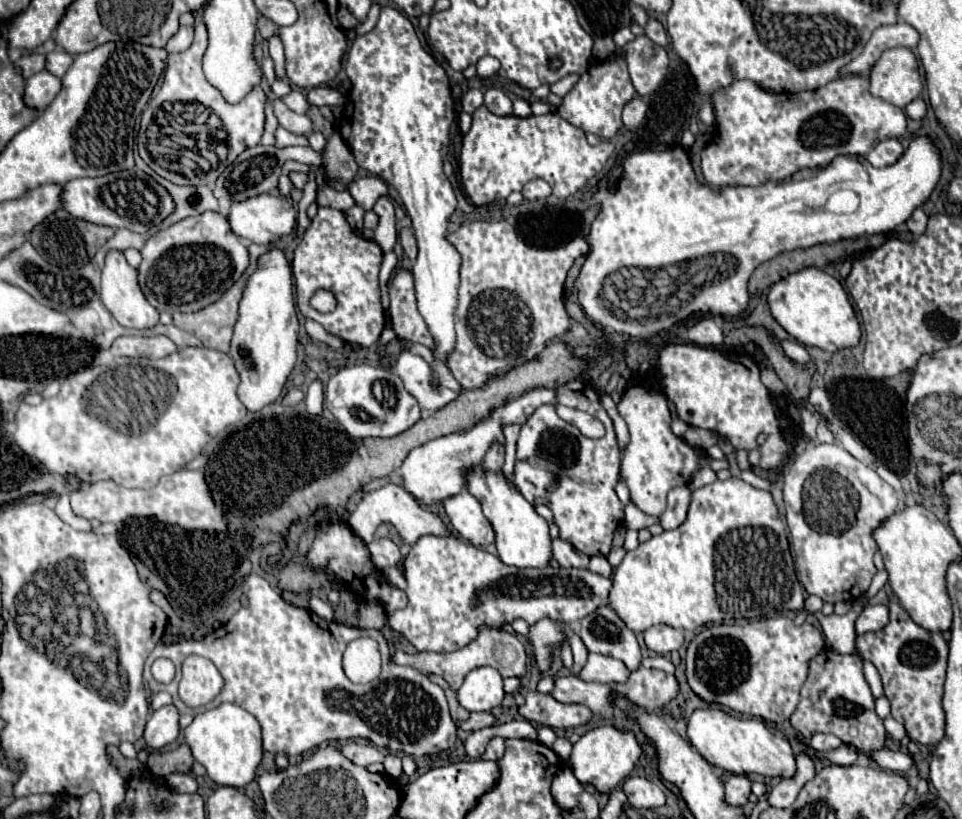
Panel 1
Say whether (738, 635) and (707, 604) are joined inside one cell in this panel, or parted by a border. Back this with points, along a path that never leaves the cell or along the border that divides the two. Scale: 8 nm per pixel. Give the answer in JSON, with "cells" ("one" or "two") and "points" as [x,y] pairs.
{"cells":"two","points":[[694,633],[698,630],[701,630],[702,628],[705,628],[706,626],[710,626],[710,624],[733,624]]}

